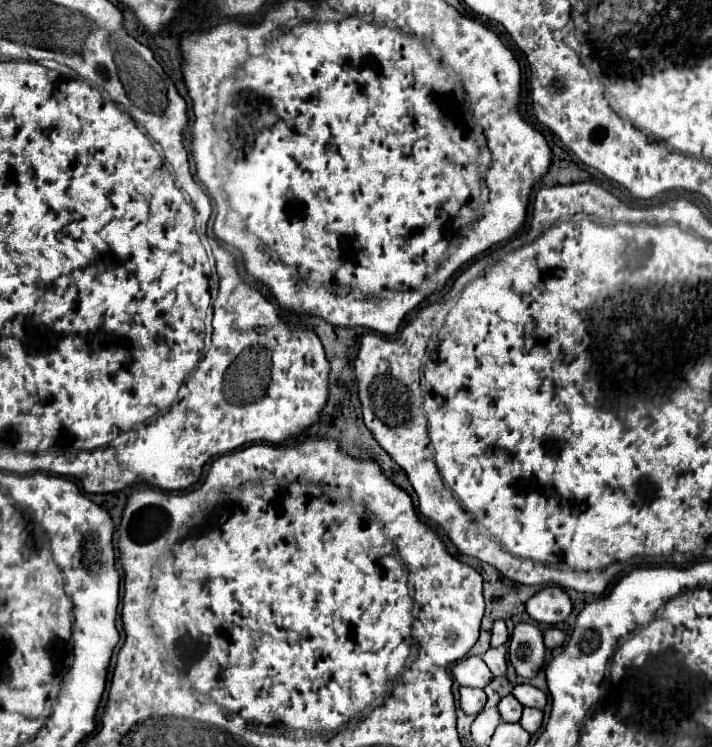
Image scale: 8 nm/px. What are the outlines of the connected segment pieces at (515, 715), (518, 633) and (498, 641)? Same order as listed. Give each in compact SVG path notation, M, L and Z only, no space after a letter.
M506 695L506 697L498 703L498 711L500 711L502 719L504 719L504 721L506 721L506 719L514 719L514 721L508 721L508 723L518 723L516 719L520 719L522 709L524 709L524 707L516 701L514 695Z
M518 623L512 631L508 655L520 677L534 677L544 663L546 647L542 643L542 631L532 623Z
M498 619L498 621L494 621L494 625L492 625L490 645L492 645L492 647L498 647L498 645L504 645L506 641L508 641L508 629L506 629L504 621Z

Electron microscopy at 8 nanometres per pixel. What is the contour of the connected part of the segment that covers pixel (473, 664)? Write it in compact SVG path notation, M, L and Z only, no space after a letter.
M466 657L466 659L458 661L454 665L452 673L462 687L484 689L492 681L492 673L488 671L488 665L482 661L482 657Z

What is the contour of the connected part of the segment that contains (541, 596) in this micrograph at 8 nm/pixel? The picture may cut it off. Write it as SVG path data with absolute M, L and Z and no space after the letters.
M544 587L534 593L526 603L526 613L546 625L556 625L564 621L572 611L572 601L562 587Z

